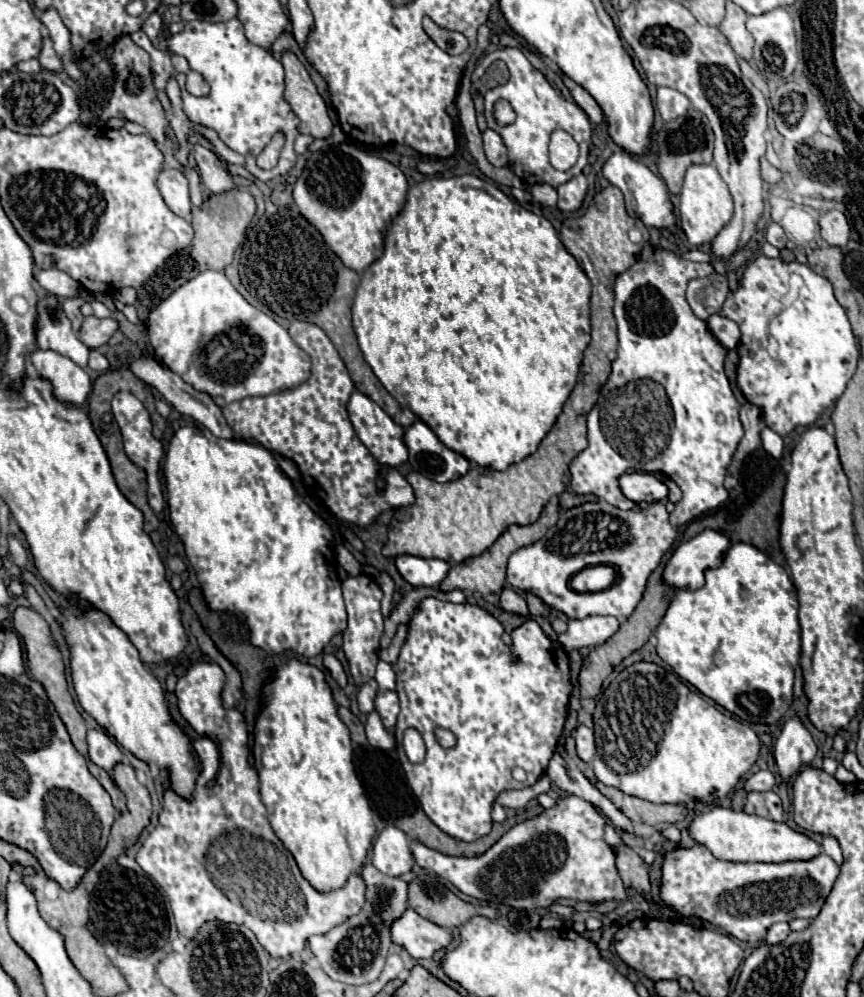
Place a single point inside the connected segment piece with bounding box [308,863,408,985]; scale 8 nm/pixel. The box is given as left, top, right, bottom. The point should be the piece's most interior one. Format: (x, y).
(366, 934)

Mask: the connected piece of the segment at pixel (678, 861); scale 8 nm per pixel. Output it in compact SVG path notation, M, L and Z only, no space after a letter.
M694 845L690 849L678 847L666 853L660 893L664 903L674 907L678 913L700 917L740 941L758 943L764 941L772 923L796 917L816 917L838 873L840 867L826 853L818 853L808 861L730 863L712 857L704 845Z

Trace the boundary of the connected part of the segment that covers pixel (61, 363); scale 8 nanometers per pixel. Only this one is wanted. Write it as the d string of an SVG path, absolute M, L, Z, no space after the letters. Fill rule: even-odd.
M36 349L36 353L32 353L30 363L30 375L46 379L52 385L52 393L60 403L68 407L80 407L86 403L92 385L84 369L80 369L66 357L60 357L58 353L42 349Z

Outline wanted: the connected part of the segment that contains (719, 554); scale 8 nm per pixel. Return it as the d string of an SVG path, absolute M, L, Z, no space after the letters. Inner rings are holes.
M706 529L698 533L672 553L664 569L664 581L678 589L698 589L704 585L704 571L720 567L730 547L732 541L720 531Z

